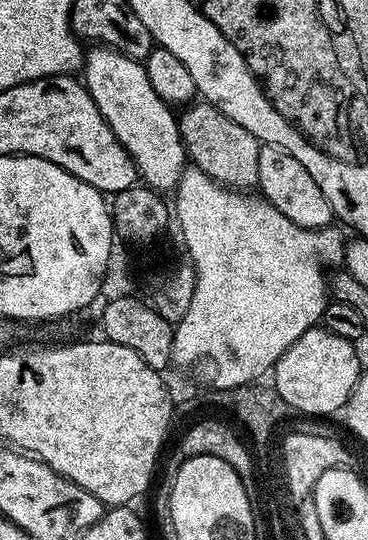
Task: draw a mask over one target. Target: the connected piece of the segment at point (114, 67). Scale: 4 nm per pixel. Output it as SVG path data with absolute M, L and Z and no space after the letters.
M116 50L93 51L97 52L85 52L83 83L112 130L114 141L125 147L126 154L133 159L138 174L148 187L162 194L172 193L187 167L185 142L174 109L155 94L142 61L132 60Z

